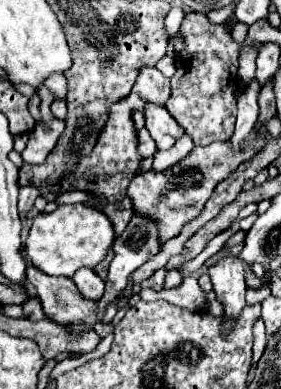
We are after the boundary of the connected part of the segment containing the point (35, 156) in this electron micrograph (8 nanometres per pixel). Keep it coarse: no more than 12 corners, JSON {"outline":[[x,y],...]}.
{"outline":[[54,119],[48,127],[30,131],[24,163],[44,163],[66,123]]}

